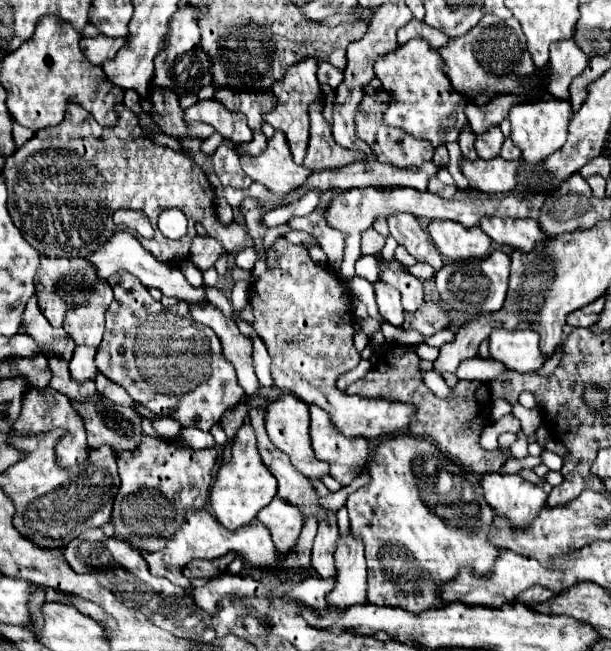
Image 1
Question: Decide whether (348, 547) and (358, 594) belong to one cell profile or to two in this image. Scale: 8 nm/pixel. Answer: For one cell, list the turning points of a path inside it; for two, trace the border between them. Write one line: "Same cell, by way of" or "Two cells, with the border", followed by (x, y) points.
Same cell, by way of (344, 571)

